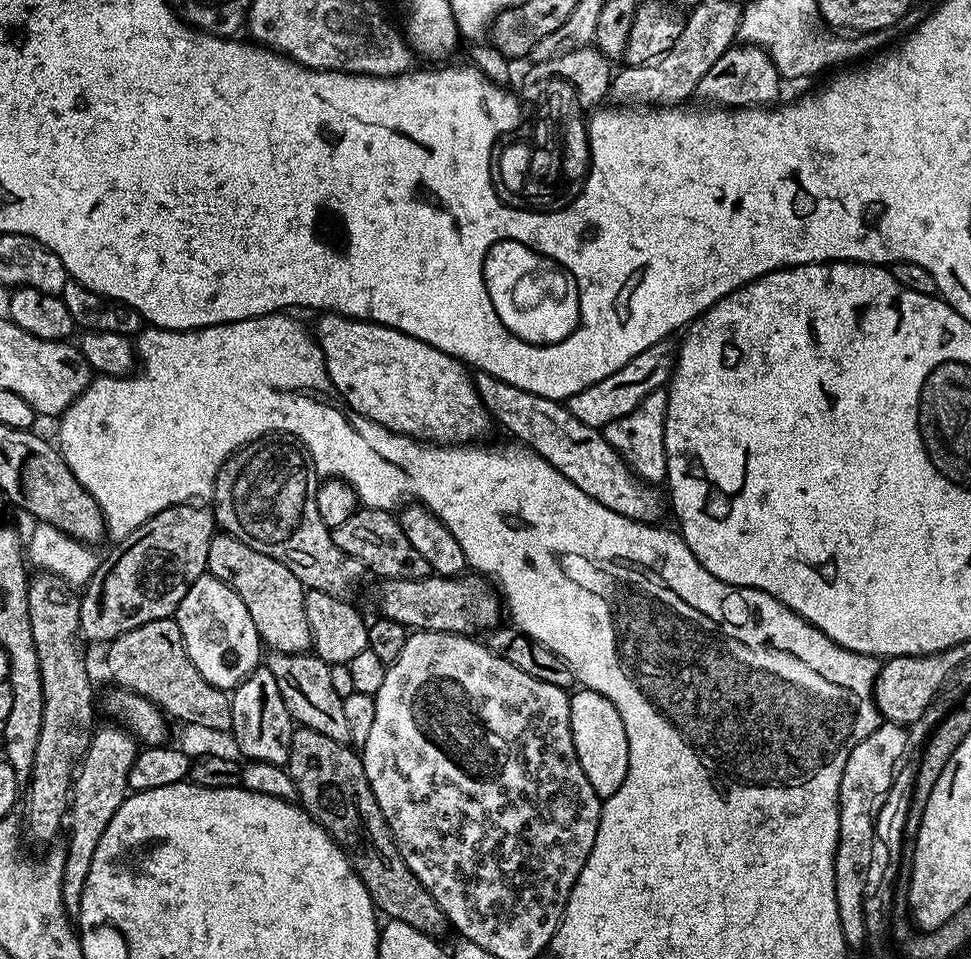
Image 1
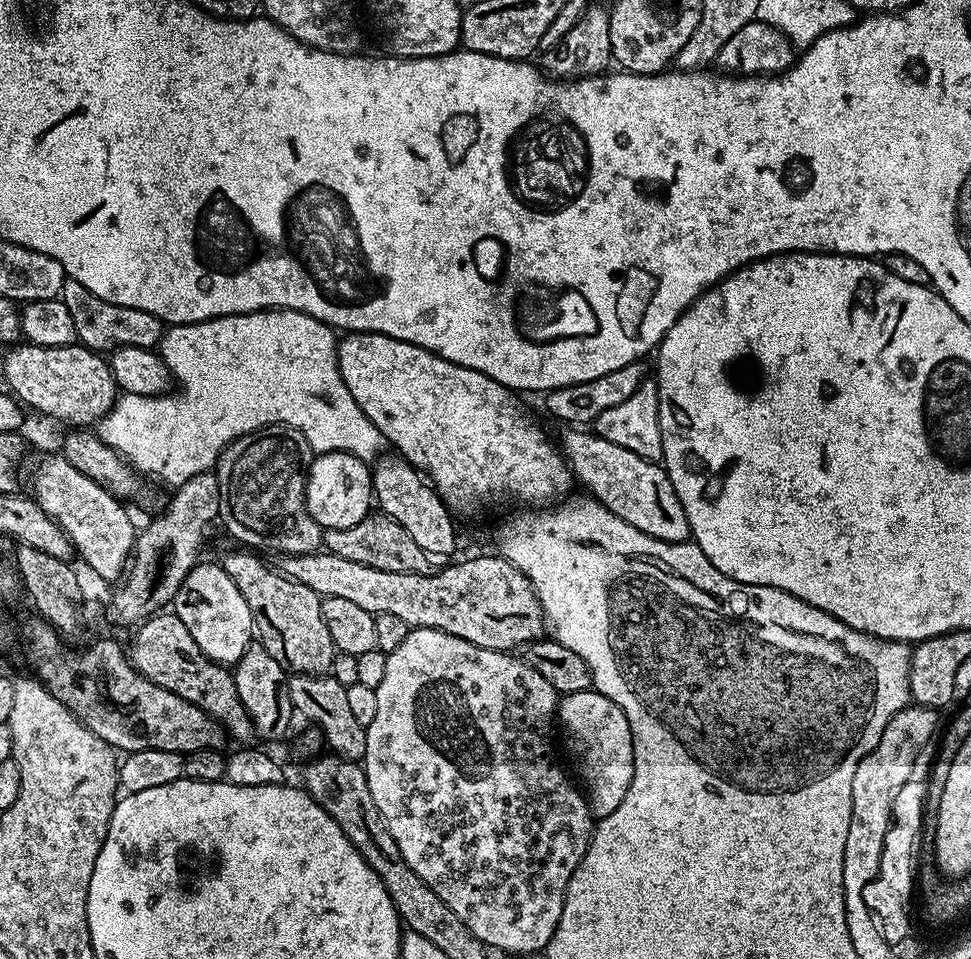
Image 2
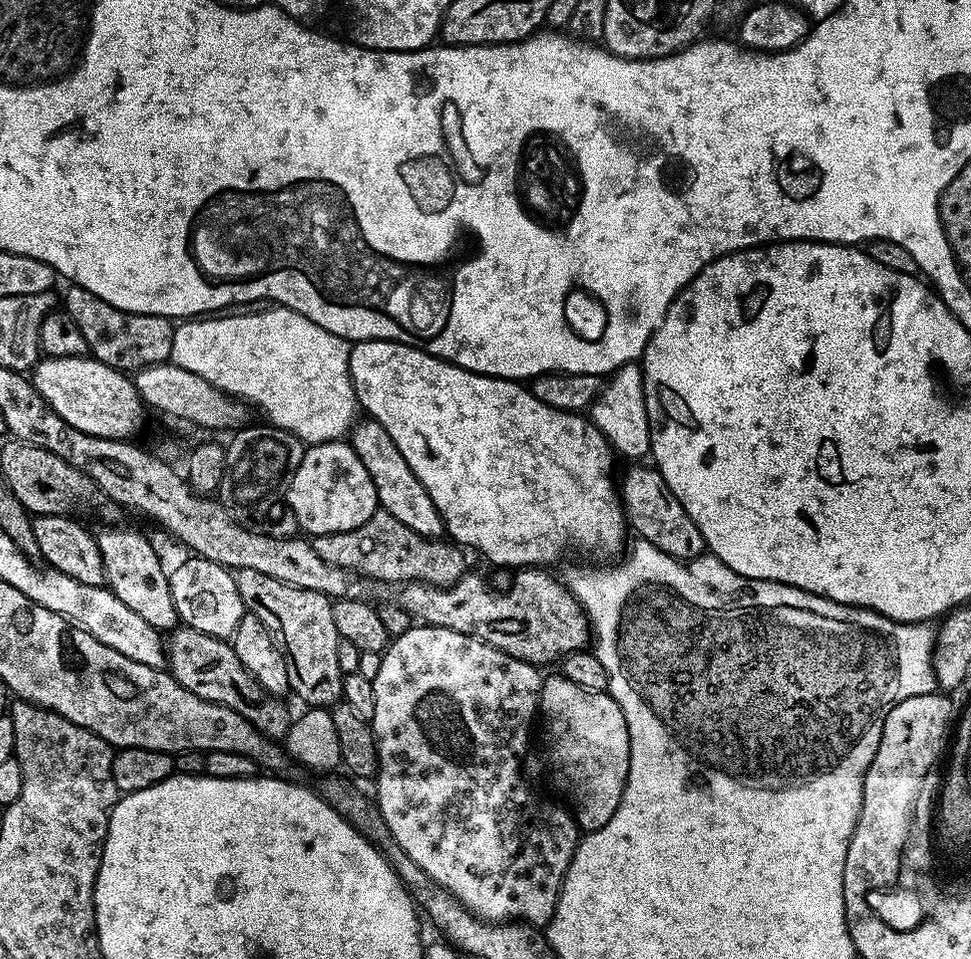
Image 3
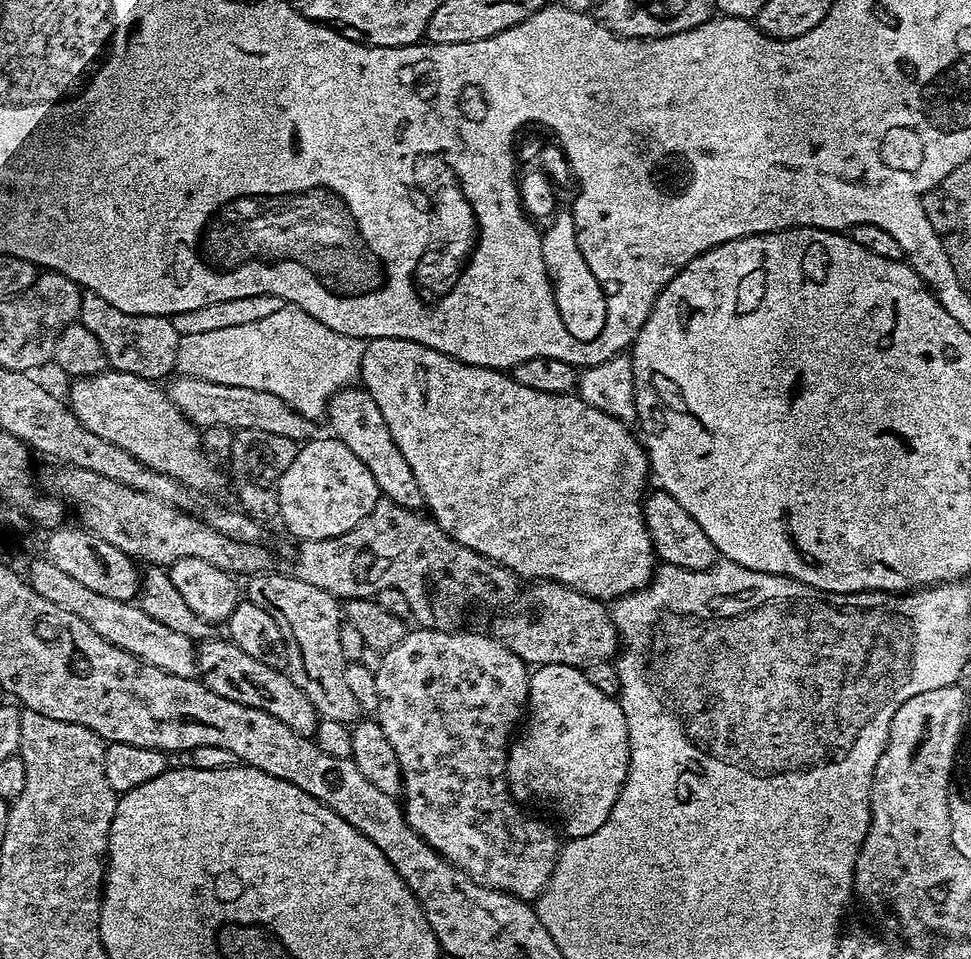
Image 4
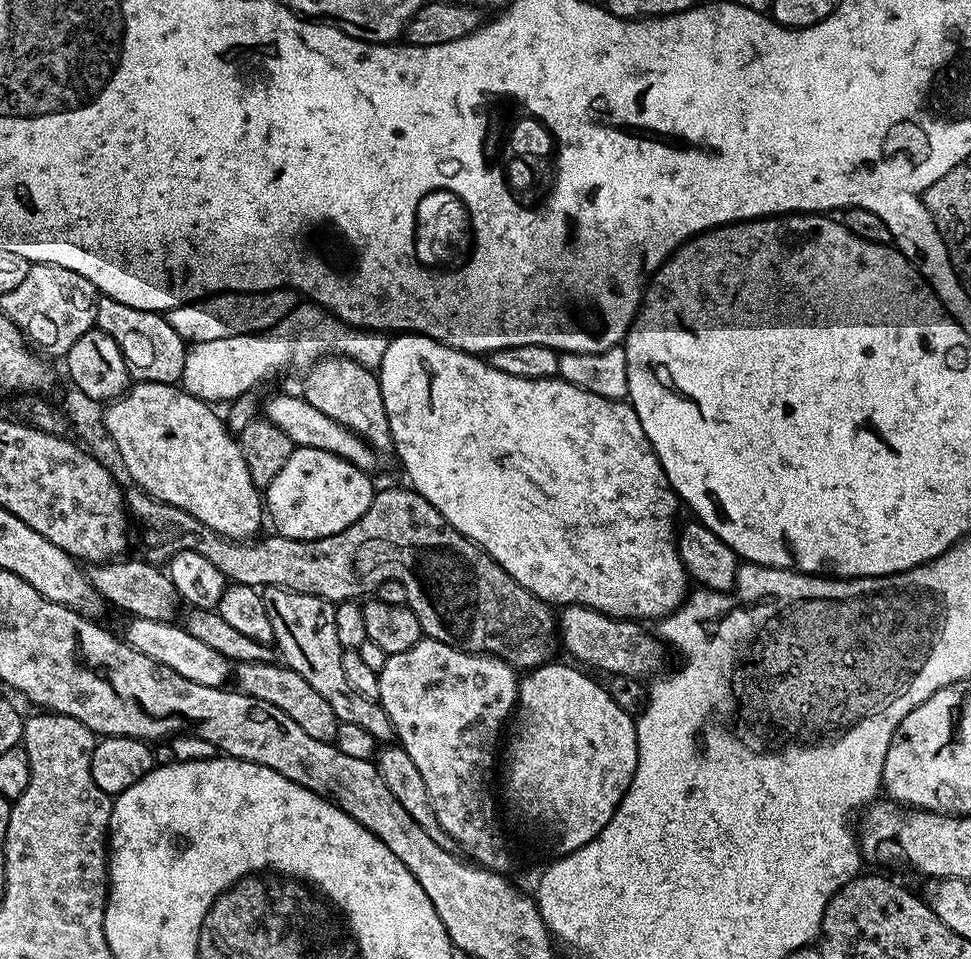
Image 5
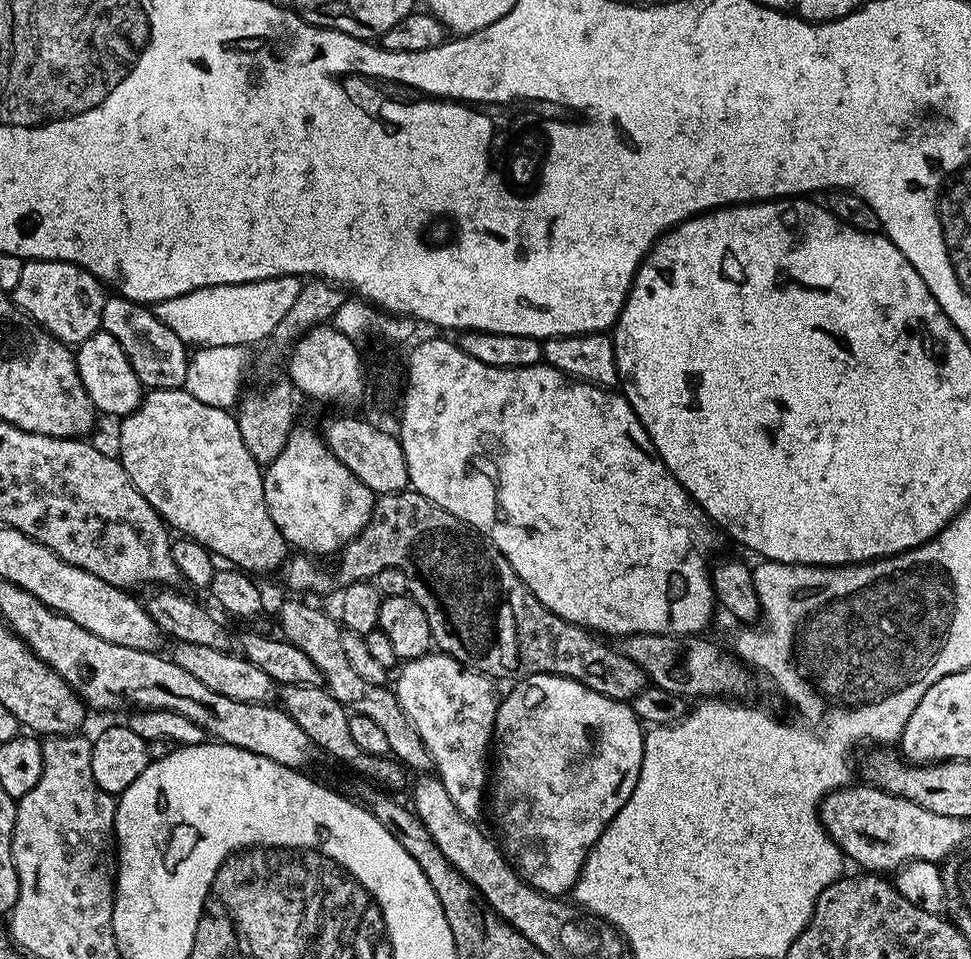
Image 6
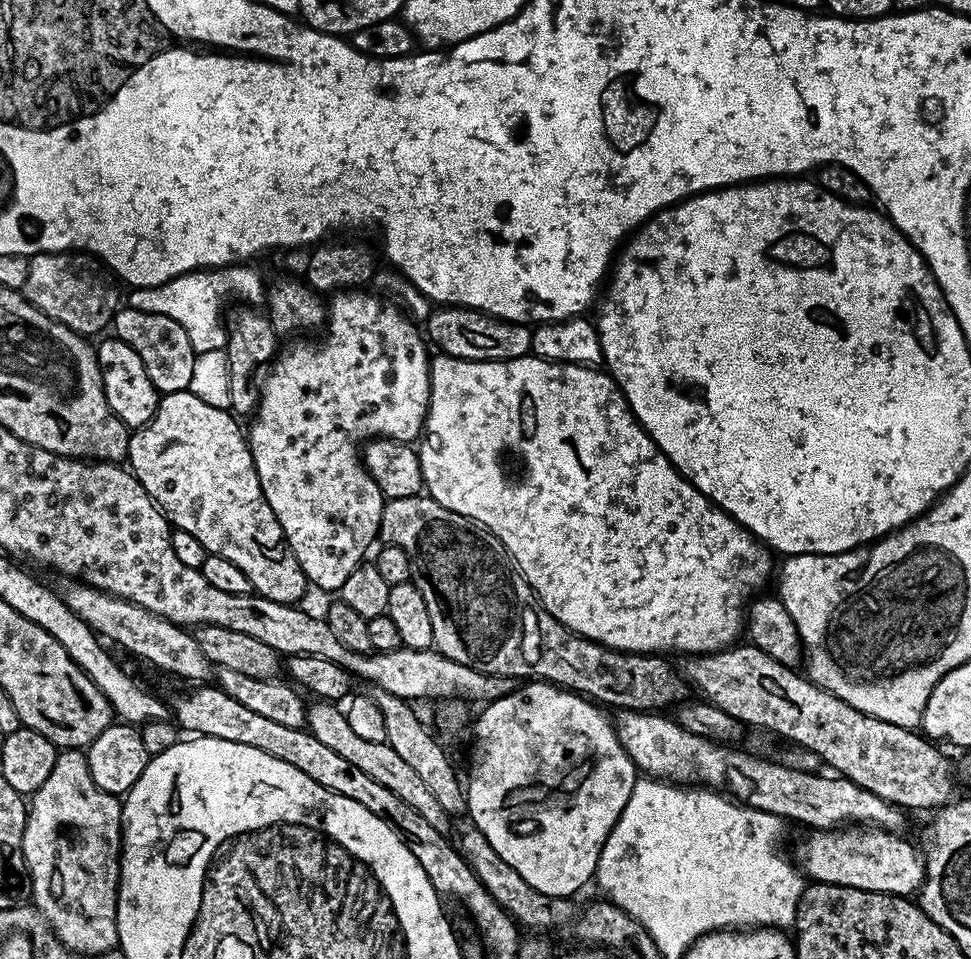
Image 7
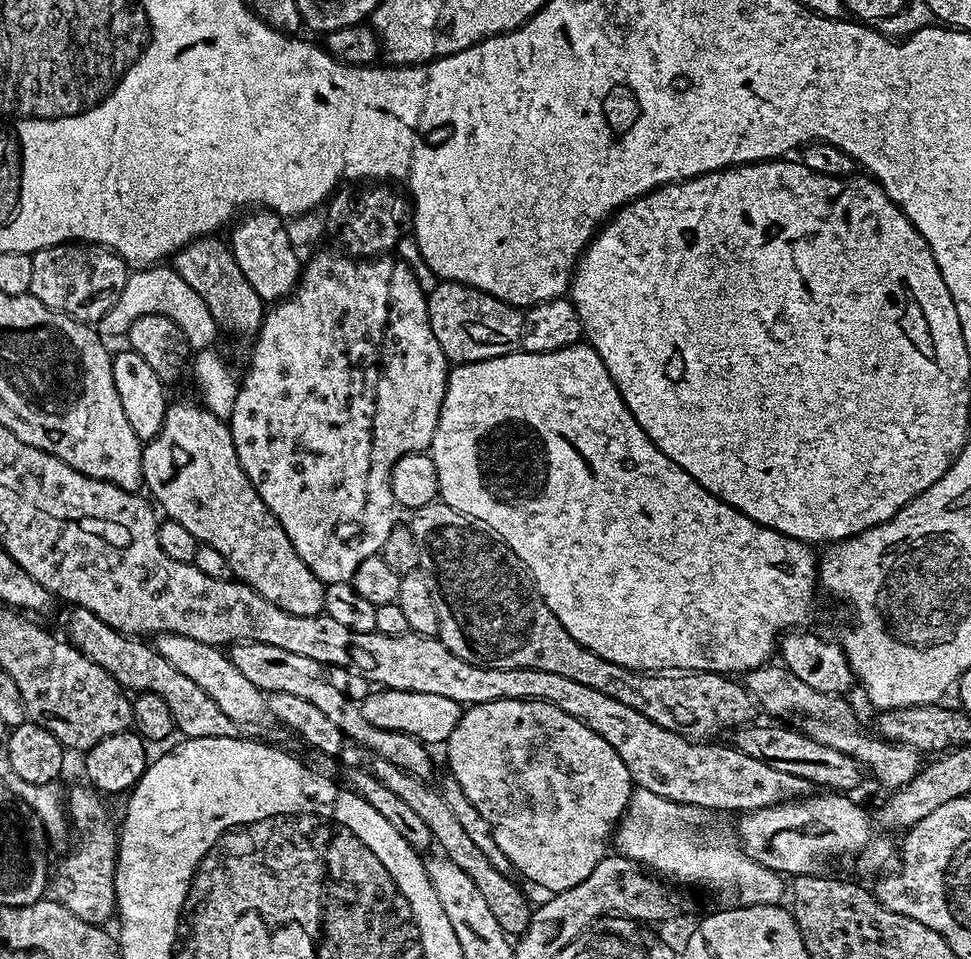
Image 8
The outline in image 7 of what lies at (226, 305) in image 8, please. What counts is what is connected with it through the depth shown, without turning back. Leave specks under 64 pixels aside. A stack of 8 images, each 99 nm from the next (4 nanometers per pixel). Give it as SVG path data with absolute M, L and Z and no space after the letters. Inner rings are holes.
M229 307L226 312L228 369L230 370L231 411L237 417L248 418L255 413L260 404L262 377L266 369L278 355L278 334L272 321L259 307Z

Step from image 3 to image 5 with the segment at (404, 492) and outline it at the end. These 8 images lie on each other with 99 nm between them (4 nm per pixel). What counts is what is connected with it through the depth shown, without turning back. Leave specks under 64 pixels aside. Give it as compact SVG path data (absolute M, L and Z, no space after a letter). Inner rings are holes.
M331 355L316 361L303 376L302 395L306 402L310 402L310 406L322 410L322 414L334 418L334 422L358 434L378 454L393 451L390 422L386 418L382 402L380 381L373 369L364 368L357 360L351 360L348 356Z

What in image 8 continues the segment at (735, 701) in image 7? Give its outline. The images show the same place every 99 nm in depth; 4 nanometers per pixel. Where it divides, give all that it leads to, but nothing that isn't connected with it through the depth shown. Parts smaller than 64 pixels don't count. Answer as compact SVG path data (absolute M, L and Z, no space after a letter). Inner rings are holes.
M776 662L763 664L761 668L754 668L746 676L746 687L748 695L764 712L769 712L769 717L784 718L780 716L804 716L804 724L802 730L810 738L814 738L818 742L822 742L822 746L830 746L834 750L842 750L842 754L846 754L850 758L854 758L857 764L868 768L872 771L872 776L880 784L885 784L888 790L901 788L906 782L910 782L916 777L916 773L922 767L921 753L915 748L908 748L904 744L891 744L889 740L882 740L879 736L868 732L864 728L860 728L860 720L856 717L856 712L850 705L844 701L843 695L831 696L830 694L822 694L818 690L813 690L811 686L806 686L806 682L802 682L798 678L794 678L794 674L790 674L790 670L781 666Z

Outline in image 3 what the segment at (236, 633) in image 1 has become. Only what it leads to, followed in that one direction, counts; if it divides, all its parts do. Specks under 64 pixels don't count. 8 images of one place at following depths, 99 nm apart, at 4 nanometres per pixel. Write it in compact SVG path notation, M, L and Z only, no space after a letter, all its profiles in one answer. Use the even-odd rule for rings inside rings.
M188 558L176 569L171 569L168 581L172 591L172 605L176 608L177 617L187 627L198 630L202 634L210 634L221 638L236 635L236 627L246 614L242 598L238 594L236 577L227 568L209 560Z

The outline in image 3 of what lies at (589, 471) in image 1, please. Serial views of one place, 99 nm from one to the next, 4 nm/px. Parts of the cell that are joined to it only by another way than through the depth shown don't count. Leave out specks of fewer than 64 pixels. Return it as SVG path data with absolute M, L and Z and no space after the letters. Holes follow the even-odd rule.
M632 466L632 469L625 474L624 481L621 479L618 484L627 527L631 531L633 528L639 539L650 542L650 546L658 546L658 550L670 554L675 560L687 562L705 555L706 545L702 538L702 530L694 526L690 514L686 514L682 502L674 498L662 474L652 466L640 467L644 466Z

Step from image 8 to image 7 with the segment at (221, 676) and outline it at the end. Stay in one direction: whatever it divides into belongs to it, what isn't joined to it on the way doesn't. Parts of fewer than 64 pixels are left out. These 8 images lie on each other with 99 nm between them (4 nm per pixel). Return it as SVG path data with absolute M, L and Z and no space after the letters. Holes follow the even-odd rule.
M79 582L65 583L62 595L66 606L82 618L92 627L92 631L105 641L117 644L125 648L132 656L169 672L172 676L181 676L184 680L196 680L192 682L204 682L213 675L213 665L208 663L206 654L202 654L195 635L187 627L170 622L134 602L126 602L117 596L111 596L109 592L100 592L89 584Z

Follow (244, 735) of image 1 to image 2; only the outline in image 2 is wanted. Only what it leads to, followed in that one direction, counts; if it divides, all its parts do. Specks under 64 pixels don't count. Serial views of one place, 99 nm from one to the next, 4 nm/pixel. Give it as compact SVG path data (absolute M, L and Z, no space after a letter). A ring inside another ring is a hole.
M253 642L248 645L240 661L235 664L232 677L234 686L238 686L238 698L242 706L246 706L246 714L250 714L257 737L265 736L268 740L276 740L279 736L286 735L288 727L292 724L294 709L288 689L289 673L285 665L274 659L263 644Z

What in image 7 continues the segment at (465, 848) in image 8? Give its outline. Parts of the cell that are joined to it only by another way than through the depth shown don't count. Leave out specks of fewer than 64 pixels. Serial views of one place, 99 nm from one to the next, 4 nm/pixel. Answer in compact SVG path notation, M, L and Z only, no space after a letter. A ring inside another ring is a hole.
M312 703L307 705L306 728L307 731L314 734L314 738L318 738L318 742L322 742L330 750L334 750L334 754L346 758L346 762L358 766L358 770L370 774L370 778L374 778L374 782L378 782L380 785L386 786L386 790L398 794L398 798L402 798L402 802L414 806L414 810L418 810L418 814L422 814L422 818L426 818L426 822L430 822L430 826L434 826L434 830L443 833L449 831L450 817L448 812L442 810L442 805L434 799L433 792L425 786L422 777L394 751L394 746L382 741L370 742L363 739L361 735L354 734L348 725L345 713L341 709L336 709L339 707L335 703Z

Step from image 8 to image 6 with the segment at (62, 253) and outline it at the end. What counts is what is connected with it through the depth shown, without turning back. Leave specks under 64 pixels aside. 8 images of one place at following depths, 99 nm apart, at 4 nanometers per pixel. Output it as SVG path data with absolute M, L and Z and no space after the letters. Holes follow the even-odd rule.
M25 259L22 266L22 279L18 286L10 293L12 301L21 310L31 316L45 332L58 337L63 344L78 346L90 334L101 331L100 319L102 318L102 308L106 299L105 285L94 274L87 272L82 266L71 264L65 260L29 260Z

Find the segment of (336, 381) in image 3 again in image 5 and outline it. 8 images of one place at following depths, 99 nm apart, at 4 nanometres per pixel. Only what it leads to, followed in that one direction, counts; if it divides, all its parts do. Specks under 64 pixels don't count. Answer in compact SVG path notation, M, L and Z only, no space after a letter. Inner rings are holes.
M304 302L295 307L289 313L282 326L275 329L274 335L280 340L262 340L259 335L246 335L231 337L230 339L219 338L214 341L196 342L188 348L186 354L186 366L182 370L182 387L191 396L200 400L217 402L216 400L236 400L243 392L251 390L255 384L284 372L287 368L300 368L307 370L318 360L326 356L348 356L351 360L357 360L364 368L375 369L380 363L382 354L386 354L386 346L389 337L385 333L375 330L354 328L351 324L341 324L336 317L326 314L324 309L311 303Z

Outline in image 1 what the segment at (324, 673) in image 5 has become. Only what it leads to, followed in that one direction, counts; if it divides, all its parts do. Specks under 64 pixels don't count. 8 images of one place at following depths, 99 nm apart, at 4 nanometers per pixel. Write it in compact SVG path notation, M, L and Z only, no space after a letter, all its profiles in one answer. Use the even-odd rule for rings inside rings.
M227 534L213 535L208 555L207 575L225 580L246 602L246 610L250 610L250 618L254 618L254 626L258 630L261 641L277 652L308 652L312 646L310 622L306 622L305 586L282 562L270 558L270 554L258 554L258 550L250 550L246 542L238 542Z

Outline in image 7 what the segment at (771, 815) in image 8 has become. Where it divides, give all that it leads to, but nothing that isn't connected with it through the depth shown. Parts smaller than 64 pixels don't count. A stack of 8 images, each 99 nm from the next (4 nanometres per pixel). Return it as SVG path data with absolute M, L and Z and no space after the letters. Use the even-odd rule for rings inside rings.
M871 826L812 830L807 835L795 859L809 881L909 898L915 897L924 885L924 858L921 849L903 840L903 835Z

